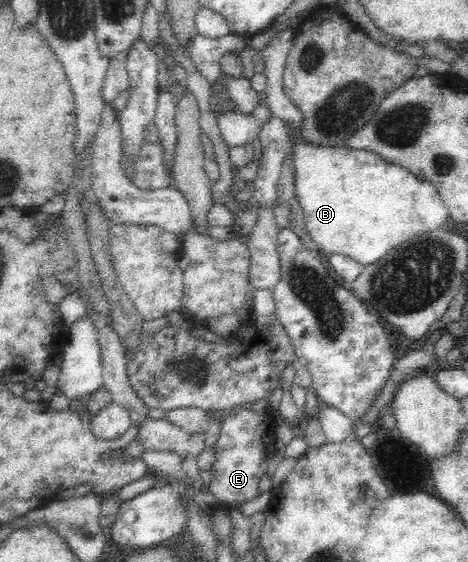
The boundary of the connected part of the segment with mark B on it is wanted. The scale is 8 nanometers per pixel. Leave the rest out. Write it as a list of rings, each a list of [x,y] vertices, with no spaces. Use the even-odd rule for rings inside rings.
[[[285,123],[285,127],[289,138],[288,152],[295,170],[295,196],[299,198],[306,230],[320,248],[319,254],[340,253],[366,267],[418,234],[447,228],[450,220],[448,209],[438,190],[428,180],[414,176],[414,173],[398,164],[388,164],[374,152],[348,147],[328,148],[301,142],[292,125]]]

